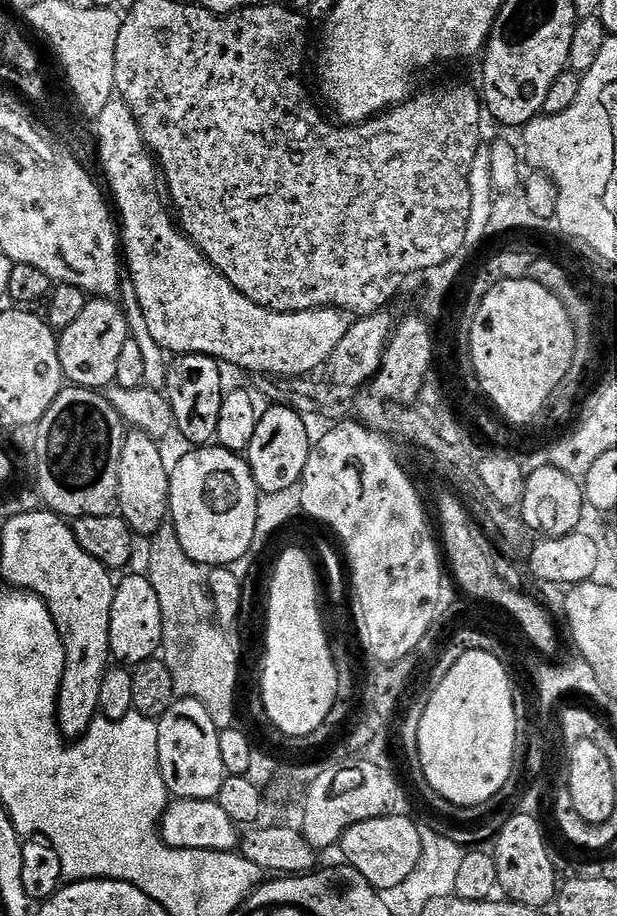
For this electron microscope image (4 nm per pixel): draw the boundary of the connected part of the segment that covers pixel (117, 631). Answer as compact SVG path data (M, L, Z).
M147 575L128 576L116 584L114 602L110 610L110 656L117 665L135 666L153 659L161 651L162 606L158 606L158 594L150 586Z

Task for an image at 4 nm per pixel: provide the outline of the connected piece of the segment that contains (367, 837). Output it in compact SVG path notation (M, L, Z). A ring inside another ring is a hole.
M401 814L379 816L366 822L358 822L346 830L340 839L338 852L345 856L347 867L354 869L366 883L384 892L391 887L401 887L420 865L423 857L421 829Z

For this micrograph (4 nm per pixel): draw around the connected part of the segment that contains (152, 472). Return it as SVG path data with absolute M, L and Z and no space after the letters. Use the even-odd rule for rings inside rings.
M137 430L129 431L124 437L122 458L118 462L118 512L137 537L155 536L159 528L165 527L170 516L170 472L167 467L164 469L164 456L160 453L159 446L161 445L155 439Z

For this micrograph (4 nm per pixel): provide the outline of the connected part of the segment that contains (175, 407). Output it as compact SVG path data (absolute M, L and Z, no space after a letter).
M177 355L168 368L168 377L164 380L162 392L173 411L175 431L185 436L192 446L208 446L216 439L218 414L222 414L222 402L226 385L222 365L213 356Z

